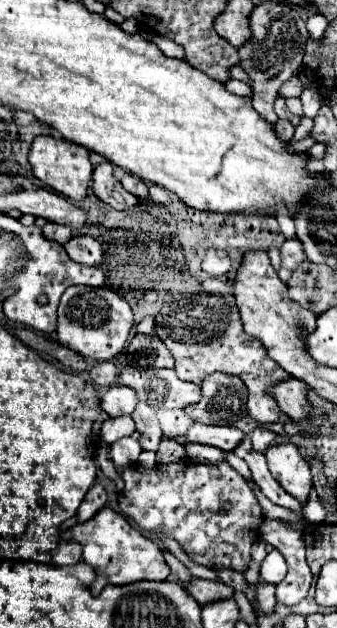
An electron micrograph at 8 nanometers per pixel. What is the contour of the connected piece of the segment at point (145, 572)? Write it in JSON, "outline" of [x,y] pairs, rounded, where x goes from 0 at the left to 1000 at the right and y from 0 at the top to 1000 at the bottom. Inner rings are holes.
{"outline":[[[323,806],[300,809],[270,828],[234,831],[217,841],[187,844],[181,857],[228,860],[246,869],[246,892],[282,908],[282,927],[270,930],[276,949],[288,949],[288,943],[300,943],[323,930],[359,933],[412,924],[496,924],[507,914],[484,876],[448,857],[401,844],[371,828],[371,822],[347,818]]]}

